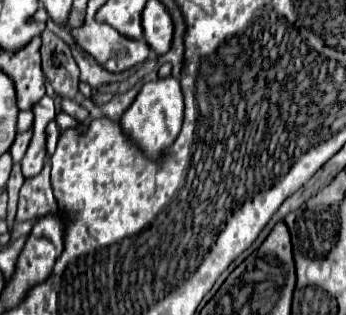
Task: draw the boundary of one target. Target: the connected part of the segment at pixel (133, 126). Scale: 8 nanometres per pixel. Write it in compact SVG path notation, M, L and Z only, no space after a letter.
M173 76L143 84L135 102L121 116L123 132L129 132L129 138L135 138L147 150L149 156L159 156L159 152L175 140L175 136L181 130L181 122L183 122L183 94L179 80Z

